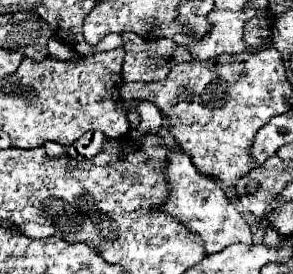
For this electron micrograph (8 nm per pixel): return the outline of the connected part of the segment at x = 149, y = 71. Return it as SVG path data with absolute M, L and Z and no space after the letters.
M127 32L122 34L124 40L124 66L122 66L122 78L124 82L158 82L164 80L170 74L170 68L174 64L192 62L192 54L176 44L170 38L160 40L146 40L138 34Z

